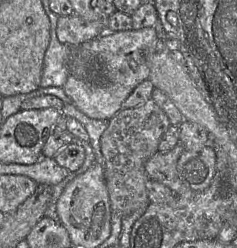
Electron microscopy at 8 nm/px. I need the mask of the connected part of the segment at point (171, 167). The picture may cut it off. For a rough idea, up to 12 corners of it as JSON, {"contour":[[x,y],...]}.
{"contour":[[178,143],[145,164],[151,180],[177,196],[193,196],[177,163],[185,151]]}

